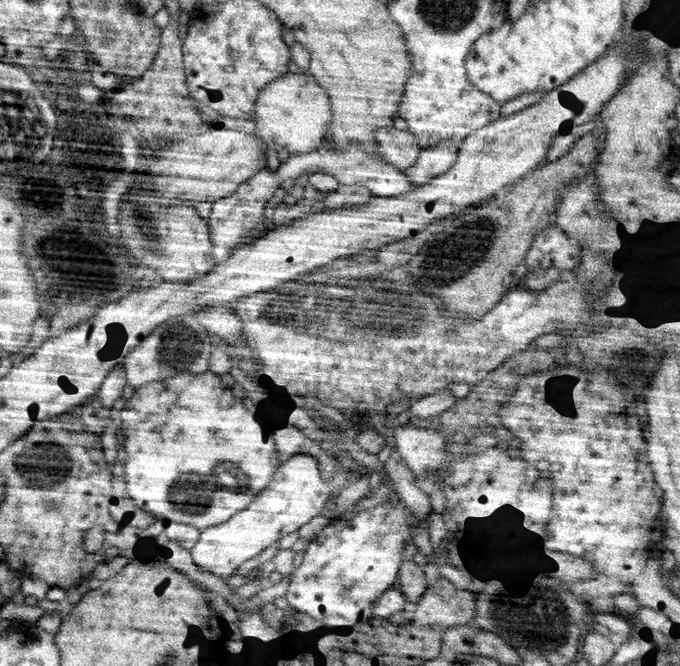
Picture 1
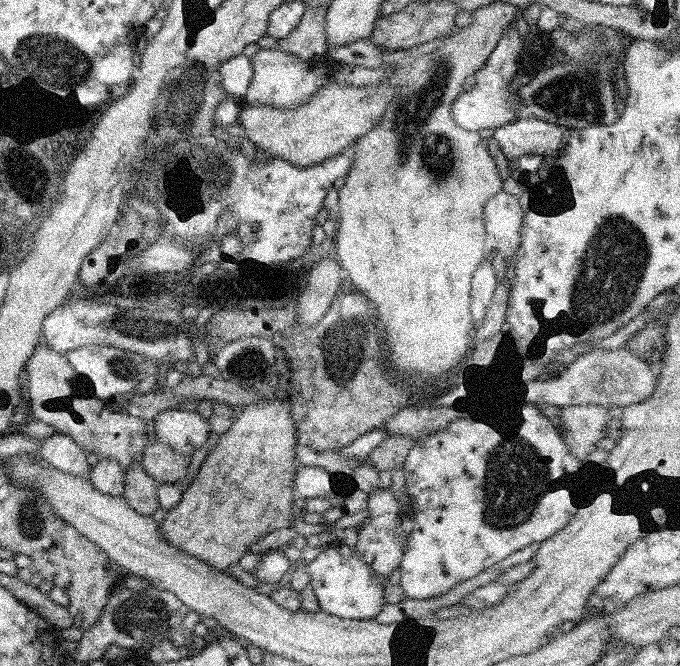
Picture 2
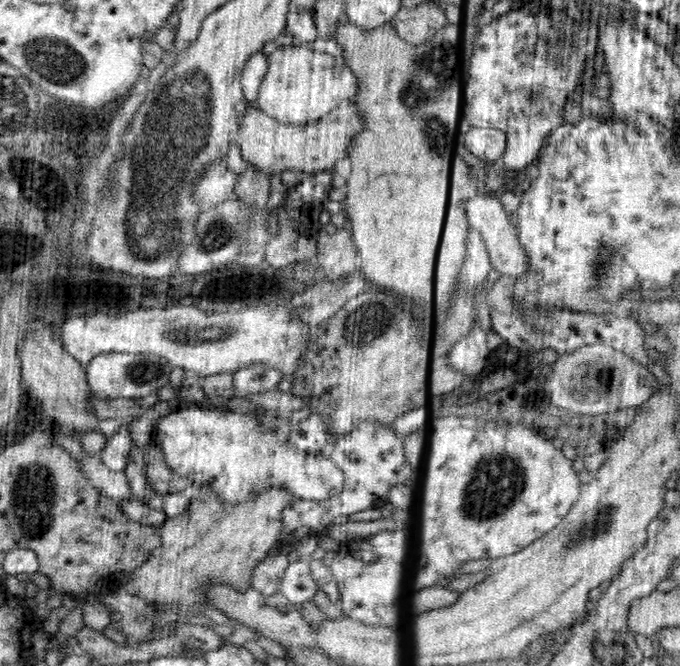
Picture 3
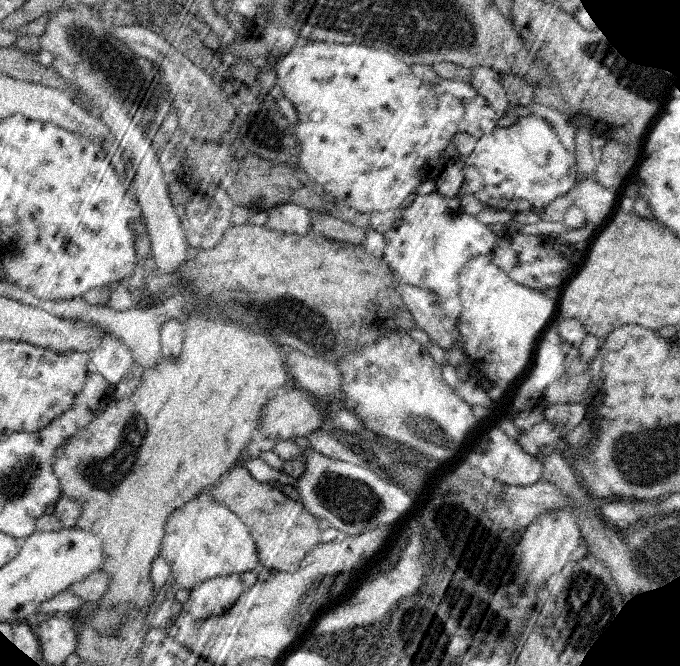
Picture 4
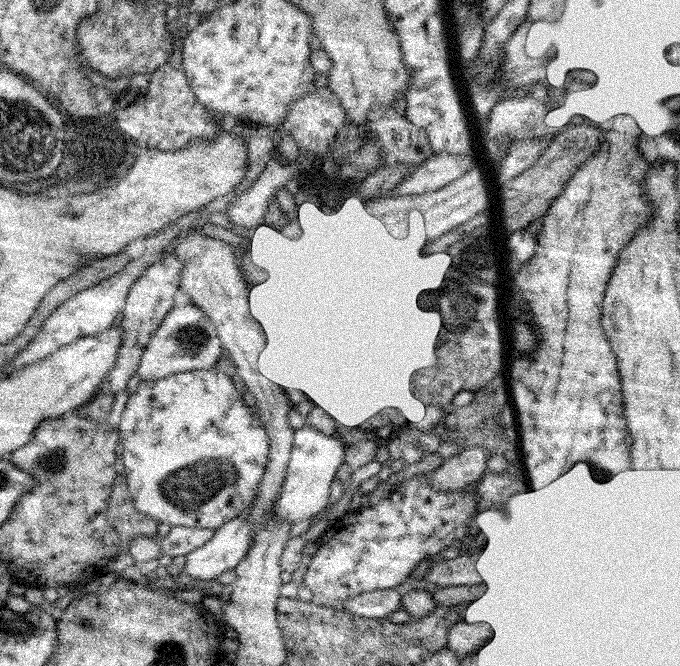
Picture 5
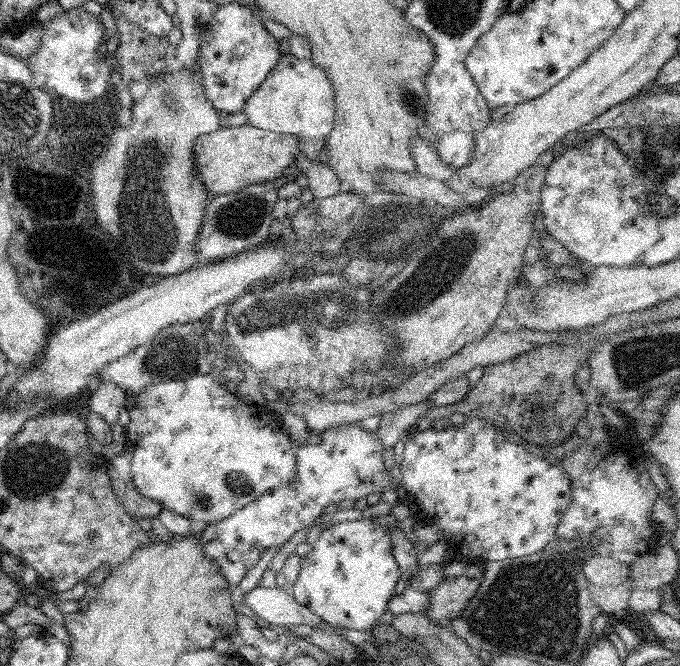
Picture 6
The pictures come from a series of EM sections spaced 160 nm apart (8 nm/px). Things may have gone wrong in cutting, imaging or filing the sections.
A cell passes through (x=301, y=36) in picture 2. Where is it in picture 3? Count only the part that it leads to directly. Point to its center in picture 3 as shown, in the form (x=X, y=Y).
(x=328, y=12)

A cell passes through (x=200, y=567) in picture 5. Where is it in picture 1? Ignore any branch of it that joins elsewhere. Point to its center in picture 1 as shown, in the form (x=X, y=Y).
(x=297, y=494)

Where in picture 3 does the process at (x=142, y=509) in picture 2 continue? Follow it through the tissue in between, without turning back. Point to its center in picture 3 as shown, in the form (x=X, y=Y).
(x=135, y=471)

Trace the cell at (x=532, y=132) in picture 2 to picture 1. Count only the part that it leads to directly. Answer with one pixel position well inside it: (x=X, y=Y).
(x=434, y=161)

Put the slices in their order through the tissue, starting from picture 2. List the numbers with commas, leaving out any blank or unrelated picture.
2, 3, 4, 6, 1, 5

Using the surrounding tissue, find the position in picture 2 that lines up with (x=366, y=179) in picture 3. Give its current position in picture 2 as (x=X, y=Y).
(x=355, y=178)

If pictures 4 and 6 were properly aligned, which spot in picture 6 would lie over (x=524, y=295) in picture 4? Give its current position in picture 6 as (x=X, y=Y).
(x=256, y=491)

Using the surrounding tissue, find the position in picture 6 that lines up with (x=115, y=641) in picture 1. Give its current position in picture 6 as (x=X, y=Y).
(x=114, y=641)

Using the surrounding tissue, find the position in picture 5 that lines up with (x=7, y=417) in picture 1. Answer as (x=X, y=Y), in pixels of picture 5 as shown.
(x=11, y=416)

